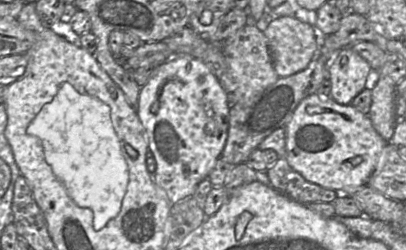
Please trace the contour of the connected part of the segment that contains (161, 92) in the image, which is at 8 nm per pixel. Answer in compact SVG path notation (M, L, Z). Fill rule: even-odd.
M174 55L157 67L147 83L141 87L136 106L137 115L148 136L149 151L156 160L154 183L170 204L191 196L196 185L207 178L221 157L229 129L228 94L217 77L199 59L190 55Z

